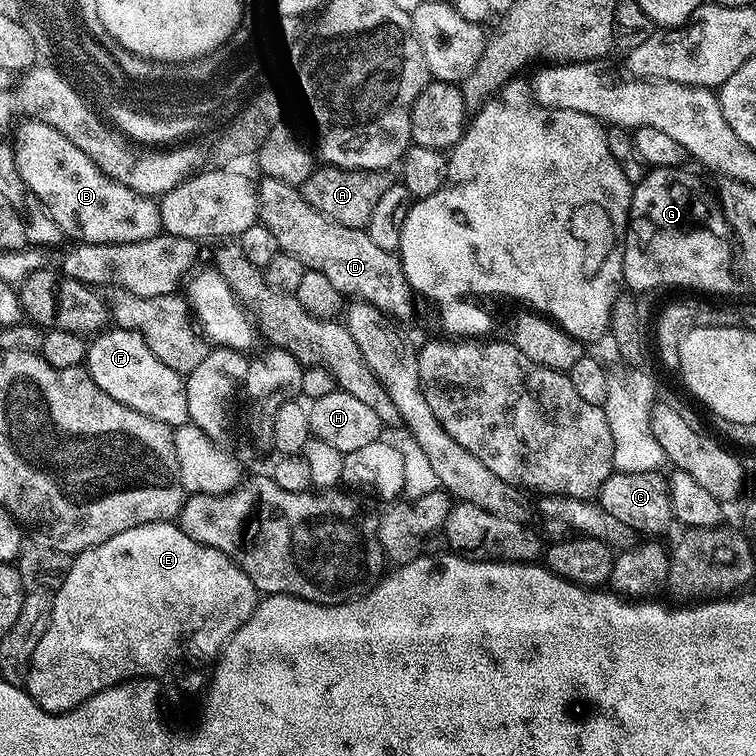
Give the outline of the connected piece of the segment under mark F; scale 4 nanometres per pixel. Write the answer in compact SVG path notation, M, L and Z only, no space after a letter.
M115 326L101 331L89 343L86 367L90 378L94 378L114 402L122 402L122 406L130 406L130 410L158 418L158 422L169 424L173 430L189 423L185 377L170 370L170 366L146 346L142 334Z

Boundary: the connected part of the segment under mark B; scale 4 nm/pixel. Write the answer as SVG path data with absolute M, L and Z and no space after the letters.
M36 118L29 124L21 126L14 141L16 149L16 165L18 174L22 174L22 182L30 186L30 190L42 202L42 206L58 222L65 237L69 241L81 244L133 244L146 238L161 235L160 205L151 196L143 196L118 182L114 182L106 173L98 170L74 142L67 140L58 130L54 130L43 119Z

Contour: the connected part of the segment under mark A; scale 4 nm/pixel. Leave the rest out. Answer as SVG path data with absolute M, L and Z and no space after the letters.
M316 166L299 185L304 200L314 206L326 218L338 222L342 226L367 229L370 214L374 214L374 206L382 199L382 194L394 182L387 171L378 168L336 168L333 166Z

